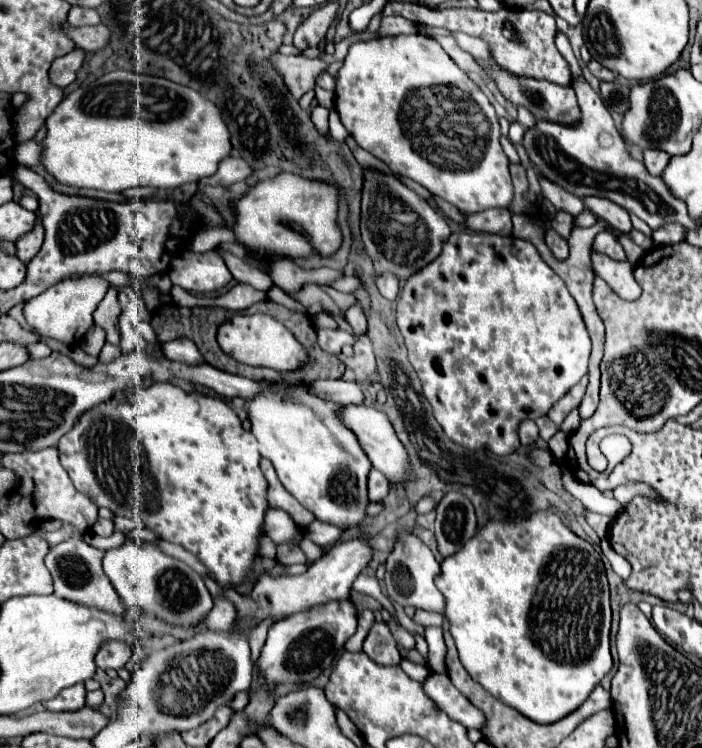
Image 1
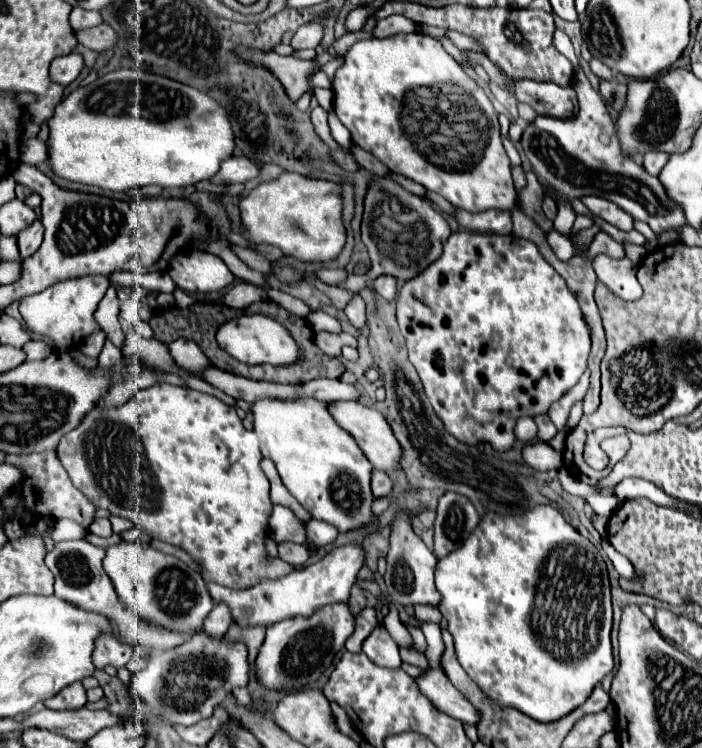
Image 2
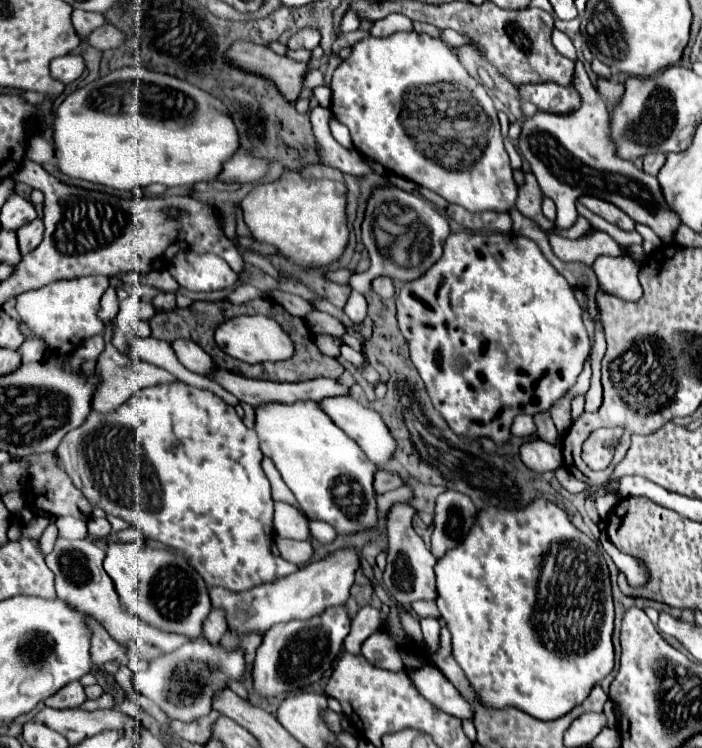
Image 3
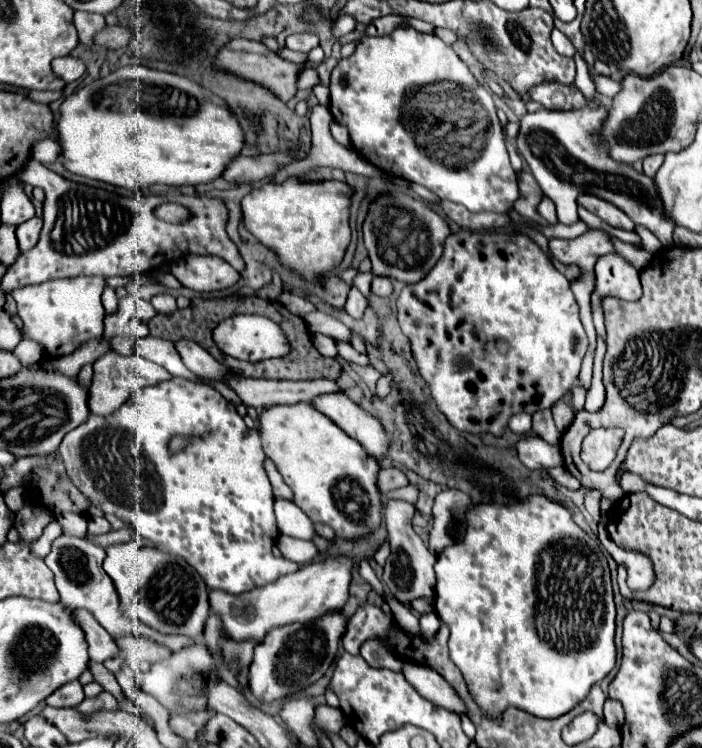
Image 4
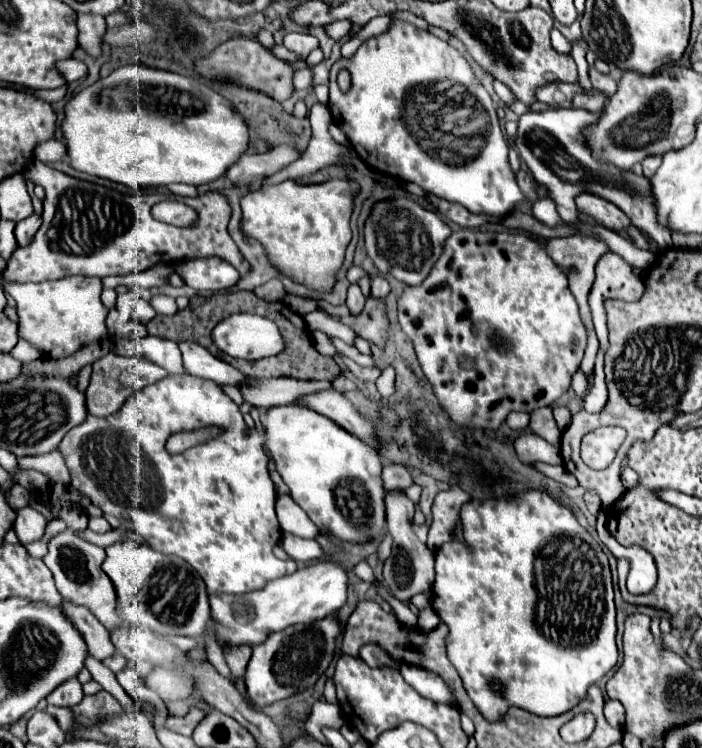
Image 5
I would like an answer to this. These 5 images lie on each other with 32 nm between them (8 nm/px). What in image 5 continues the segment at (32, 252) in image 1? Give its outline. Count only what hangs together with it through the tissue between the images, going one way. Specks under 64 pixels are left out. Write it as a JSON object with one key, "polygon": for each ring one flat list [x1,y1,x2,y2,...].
{"polygon":[[32,214,30,218,26,218,26,220,22,220,22,222,18,222,16,224,16,230,14,230,14,234,16,234,16,240,18,240,18,244,20,246,28,246,30,242,32,242,32,236,38,232,38,228,40,228,40,216,38,214]]}

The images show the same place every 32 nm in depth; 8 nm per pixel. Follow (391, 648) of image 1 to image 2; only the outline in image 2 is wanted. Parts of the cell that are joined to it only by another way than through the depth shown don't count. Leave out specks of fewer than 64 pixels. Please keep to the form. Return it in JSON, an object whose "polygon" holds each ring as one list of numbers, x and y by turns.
{"polygon":[[378,624,372,634,368,636,368,640,364,640,362,652,378,666,386,666,386,668,400,668,402,660,400,660,400,652,398,652,398,644,392,640,392,636,388,634,388,630,384,628,384,624]]}

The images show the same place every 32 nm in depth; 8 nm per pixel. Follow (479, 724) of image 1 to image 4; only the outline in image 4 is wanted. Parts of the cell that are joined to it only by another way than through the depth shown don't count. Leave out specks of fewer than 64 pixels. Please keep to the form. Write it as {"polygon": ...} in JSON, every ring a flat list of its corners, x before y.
{"polygon":[[404,664,402,672,404,672,406,680,424,698,432,700,432,704,436,704,440,708,448,708,450,712,456,712,458,716,464,716,468,712,462,698,456,696,456,690,438,672,432,672,432,668,424,668,418,664]]}

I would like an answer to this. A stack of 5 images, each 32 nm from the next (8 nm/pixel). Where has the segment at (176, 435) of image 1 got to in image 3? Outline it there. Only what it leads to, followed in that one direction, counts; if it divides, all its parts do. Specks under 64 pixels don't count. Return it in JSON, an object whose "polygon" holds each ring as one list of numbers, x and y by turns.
{"polygon":[[184,382,156,384,136,392,124,406,108,414,92,410,82,426,62,438,56,456,74,486,96,508,128,520,146,538,184,554,208,586,240,592,298,570,296,564,270,554,274,502,270,482,260,466,258,436,242,424,232,406,208,390,198,390]]}

